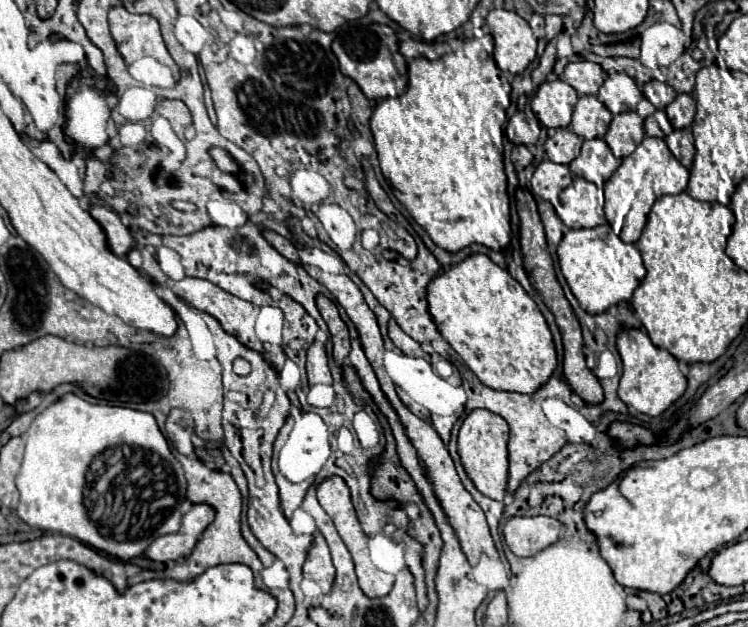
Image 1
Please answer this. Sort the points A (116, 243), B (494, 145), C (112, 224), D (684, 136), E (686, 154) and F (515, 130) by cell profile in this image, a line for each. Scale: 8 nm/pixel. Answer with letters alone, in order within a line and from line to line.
A C
B
D E
F

